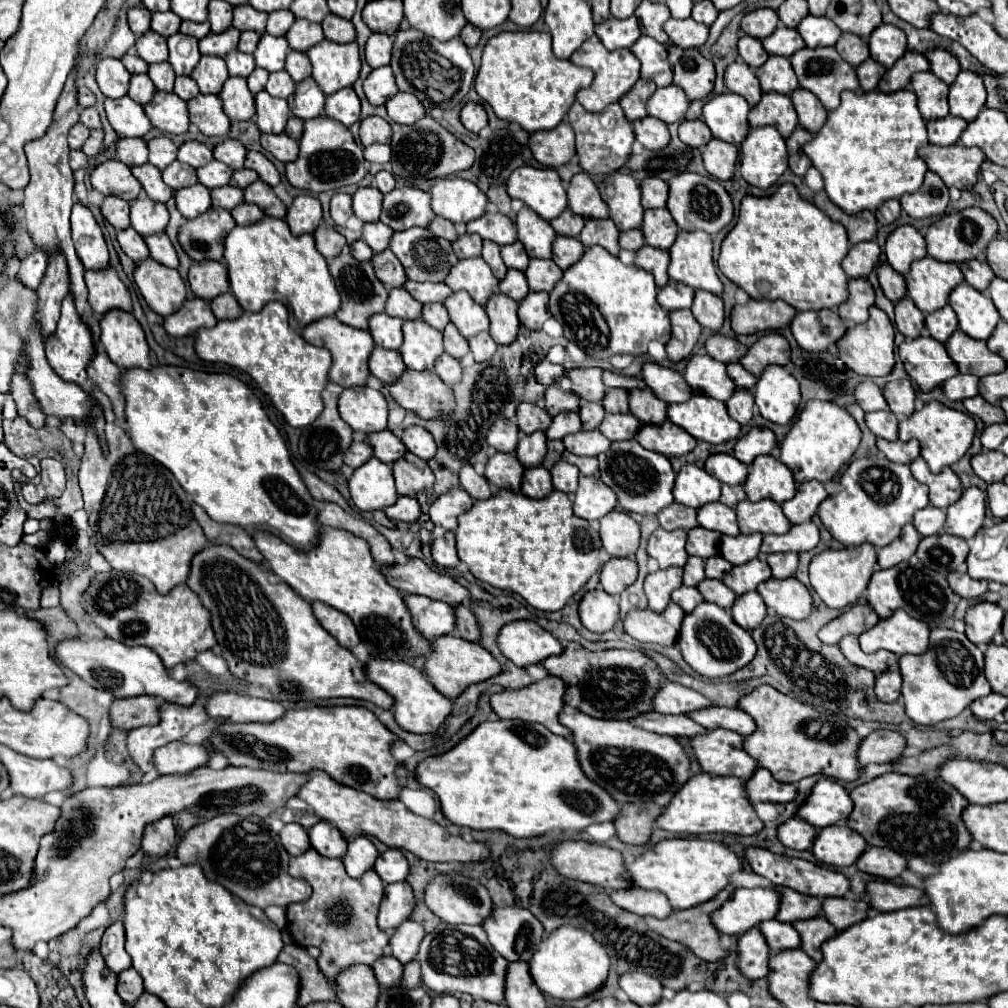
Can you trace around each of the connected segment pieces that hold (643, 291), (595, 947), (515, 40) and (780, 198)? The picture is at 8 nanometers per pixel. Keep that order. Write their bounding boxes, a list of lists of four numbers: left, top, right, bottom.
[[550,246,670,358],[530,928,610,1000],[474,32,594,132],[718,184,850,312]]

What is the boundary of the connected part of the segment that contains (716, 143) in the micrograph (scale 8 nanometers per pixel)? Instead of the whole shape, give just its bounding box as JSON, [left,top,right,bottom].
[702,138,738,180]

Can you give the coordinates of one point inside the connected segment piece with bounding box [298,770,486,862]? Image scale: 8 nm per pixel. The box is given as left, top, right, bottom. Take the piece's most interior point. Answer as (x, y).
(354, 813)

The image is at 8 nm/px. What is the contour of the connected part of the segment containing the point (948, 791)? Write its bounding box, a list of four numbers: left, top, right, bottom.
[846,772,972,864]

